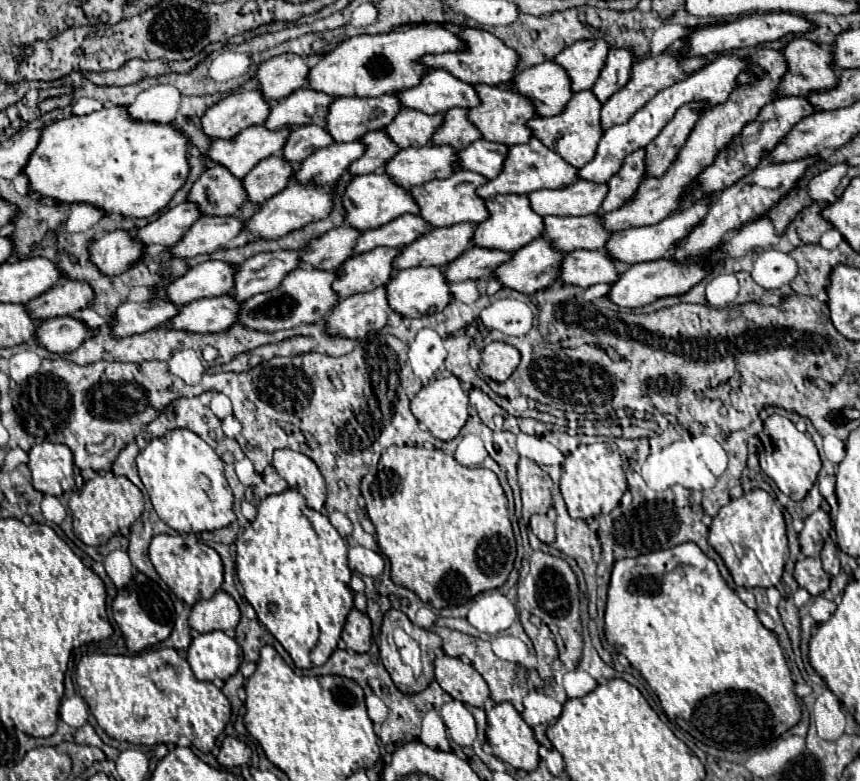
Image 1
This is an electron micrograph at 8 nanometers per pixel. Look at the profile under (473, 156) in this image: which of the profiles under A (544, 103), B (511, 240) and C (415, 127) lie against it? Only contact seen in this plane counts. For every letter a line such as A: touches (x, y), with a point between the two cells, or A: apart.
A: apart
B: apart
C: apart

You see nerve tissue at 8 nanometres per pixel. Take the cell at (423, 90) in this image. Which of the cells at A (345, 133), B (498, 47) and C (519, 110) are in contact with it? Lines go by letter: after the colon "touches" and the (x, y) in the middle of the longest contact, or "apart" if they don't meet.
A: touches (397, 100)
B: touches (451, 74)
C: touches (477, 96)

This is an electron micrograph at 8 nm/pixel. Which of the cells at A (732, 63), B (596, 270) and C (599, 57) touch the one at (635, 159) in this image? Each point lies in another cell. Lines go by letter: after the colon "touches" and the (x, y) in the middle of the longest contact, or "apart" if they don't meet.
A: touches (622, 162)
B: apart
C: apart

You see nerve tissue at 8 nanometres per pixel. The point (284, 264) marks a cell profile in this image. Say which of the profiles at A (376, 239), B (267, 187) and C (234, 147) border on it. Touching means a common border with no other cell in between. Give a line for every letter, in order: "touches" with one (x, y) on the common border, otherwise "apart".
A: apart
B: apart
C: apart

